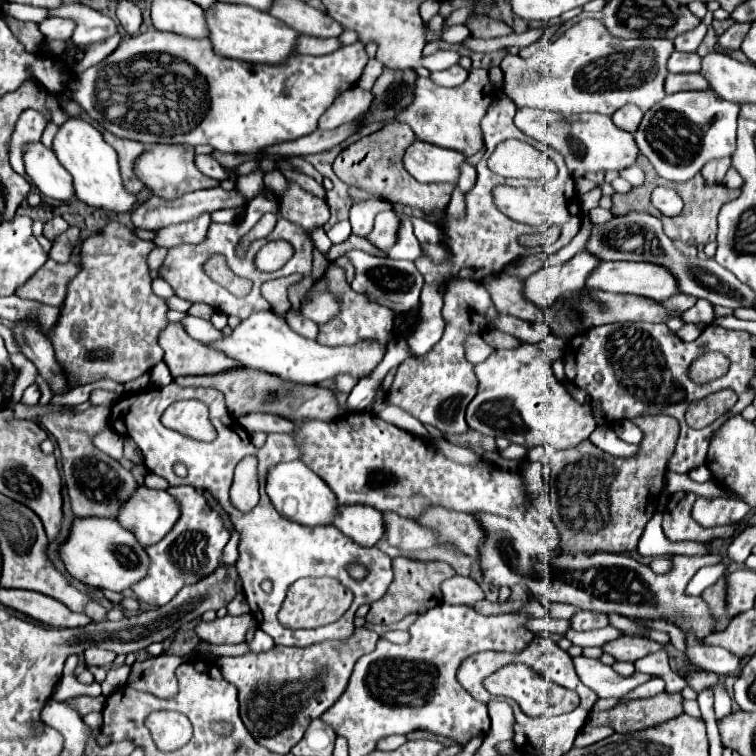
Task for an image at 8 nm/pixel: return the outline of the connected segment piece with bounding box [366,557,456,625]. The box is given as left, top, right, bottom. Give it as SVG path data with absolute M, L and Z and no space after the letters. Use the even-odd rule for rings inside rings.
M396 557L392 561L392 567L394 567L394 581L390 583L386 595L370 605L370 611L366 615L368 623L392 625L410 613L424 613L440 605L442 601L440 583L456 575L456 571L444 561L414 561L408 557Z

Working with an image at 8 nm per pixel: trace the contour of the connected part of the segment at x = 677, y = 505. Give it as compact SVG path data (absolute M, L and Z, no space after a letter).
M674 493L666 511L662 529L670 541L712 541L730 537L738 525L728 527L710 527L704 529L692 519L692 507L696 500L694 493Z

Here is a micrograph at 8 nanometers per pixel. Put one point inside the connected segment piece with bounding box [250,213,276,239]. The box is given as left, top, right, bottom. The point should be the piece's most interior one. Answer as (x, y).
(266, 224)

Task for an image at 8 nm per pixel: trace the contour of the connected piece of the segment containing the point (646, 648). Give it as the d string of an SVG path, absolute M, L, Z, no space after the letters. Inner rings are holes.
M622 635L622 637L602 645L602 651L612 655L616 661L632 661L632 663L640 657L646 657L648 653L658 651L658 649L662 649L662 645L658 645L650 639L628 637L628 635Z

